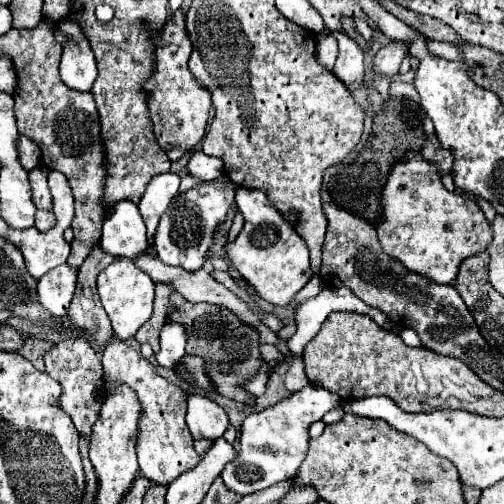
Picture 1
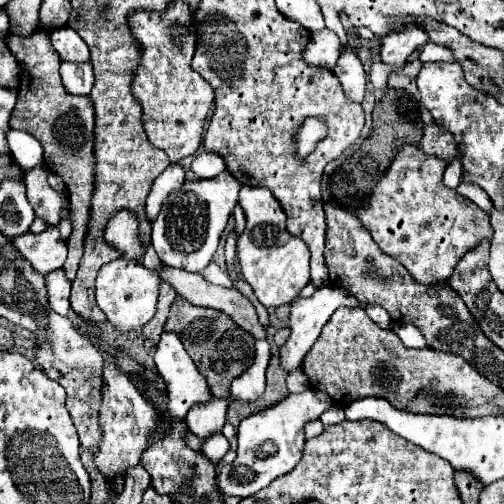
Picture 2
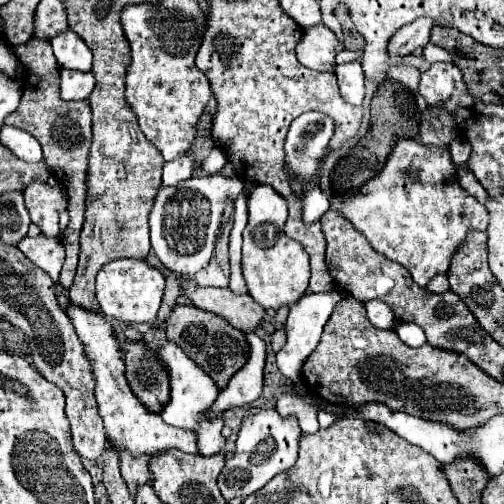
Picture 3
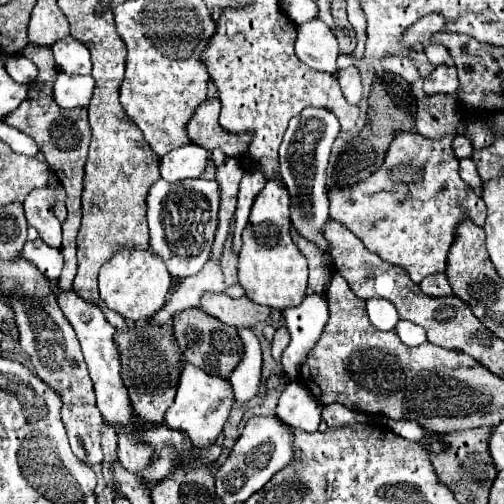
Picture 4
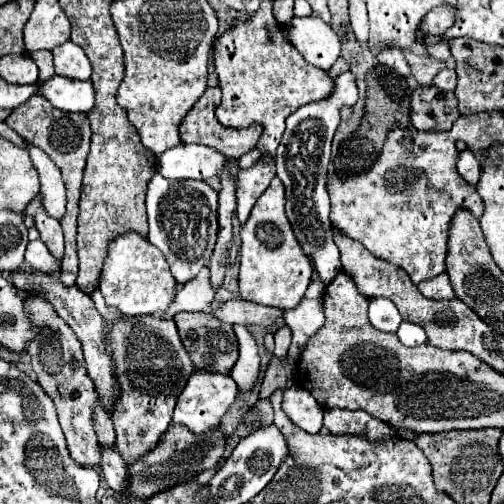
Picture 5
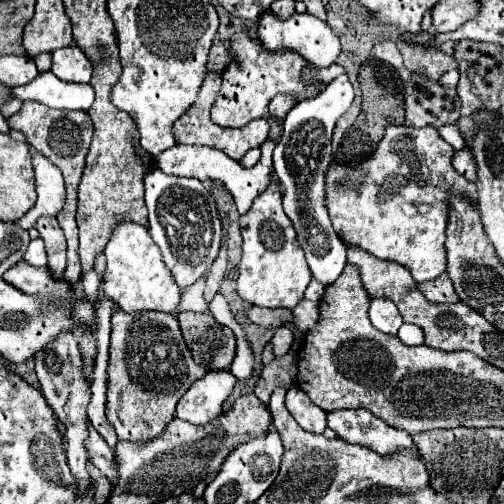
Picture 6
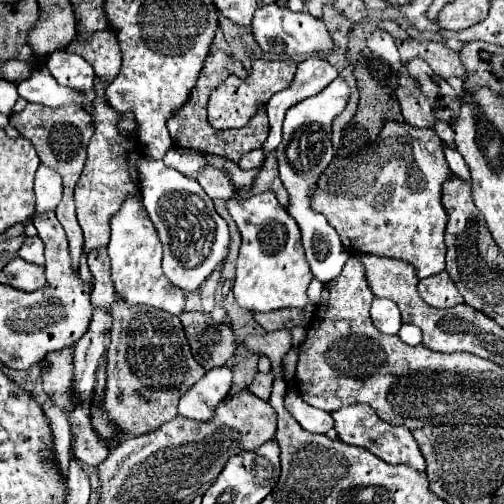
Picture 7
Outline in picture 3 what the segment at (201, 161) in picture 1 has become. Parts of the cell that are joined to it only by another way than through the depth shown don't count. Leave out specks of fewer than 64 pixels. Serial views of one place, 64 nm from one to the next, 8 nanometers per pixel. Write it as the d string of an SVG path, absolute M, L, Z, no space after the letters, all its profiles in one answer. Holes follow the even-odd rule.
M214 148L212 152L210 152L210 156L204 160L204 164L202 164L202 168L208 172L208 174L216 174L216 172L220 172L222 170L222 166L226 164L226 156L224 156L224 148Z

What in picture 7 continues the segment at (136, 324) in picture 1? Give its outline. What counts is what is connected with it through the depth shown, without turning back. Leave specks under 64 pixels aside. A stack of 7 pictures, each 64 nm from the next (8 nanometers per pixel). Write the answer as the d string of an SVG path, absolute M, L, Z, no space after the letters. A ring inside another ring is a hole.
M128 196L128 200L124 200L124 204L120 206L120 212L112 216L110 228L112 238L108 244L108 254L112 260L112 282L118 296L130 307L145 305L162 308L170 314L180 316L184 312L184 292L172 286L162 274L162 244L160 238L156 238L156 226L152 224L142 204L142 196Z

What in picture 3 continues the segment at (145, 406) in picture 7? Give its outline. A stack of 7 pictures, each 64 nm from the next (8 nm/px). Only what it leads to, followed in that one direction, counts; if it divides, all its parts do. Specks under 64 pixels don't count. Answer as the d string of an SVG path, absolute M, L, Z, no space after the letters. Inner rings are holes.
M128 340L122 350L128 386L150 412L162 412L170 400L170 380L168 370L156 358L156 350L136 340ZM120 450L120 472L124 476L124 482L128 484L132 496L136 494L138 486L148 484L150 480L150 454L140 454L140 456L132 456L132 452L128 450Z

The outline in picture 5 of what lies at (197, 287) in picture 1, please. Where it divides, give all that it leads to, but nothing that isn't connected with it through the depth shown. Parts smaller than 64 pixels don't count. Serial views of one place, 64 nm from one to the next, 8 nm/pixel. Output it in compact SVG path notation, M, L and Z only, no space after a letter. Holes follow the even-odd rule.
M228 300L222 306L218 302L212 302L214 316L218 320L224 320L226 324L258 324L258 326L272 326L276 318L282 318L284 310L260 306L248 300Z

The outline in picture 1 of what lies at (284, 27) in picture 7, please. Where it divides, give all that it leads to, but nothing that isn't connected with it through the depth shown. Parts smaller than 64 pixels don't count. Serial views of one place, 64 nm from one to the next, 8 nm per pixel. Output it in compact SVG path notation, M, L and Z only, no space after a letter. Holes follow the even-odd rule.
M328 32L318 34L314 56L316 56L316 60L318 60L324 68L332 70L336 58L338 58L338 42L336 42L336 38L334 38L332 34L328 34Z

